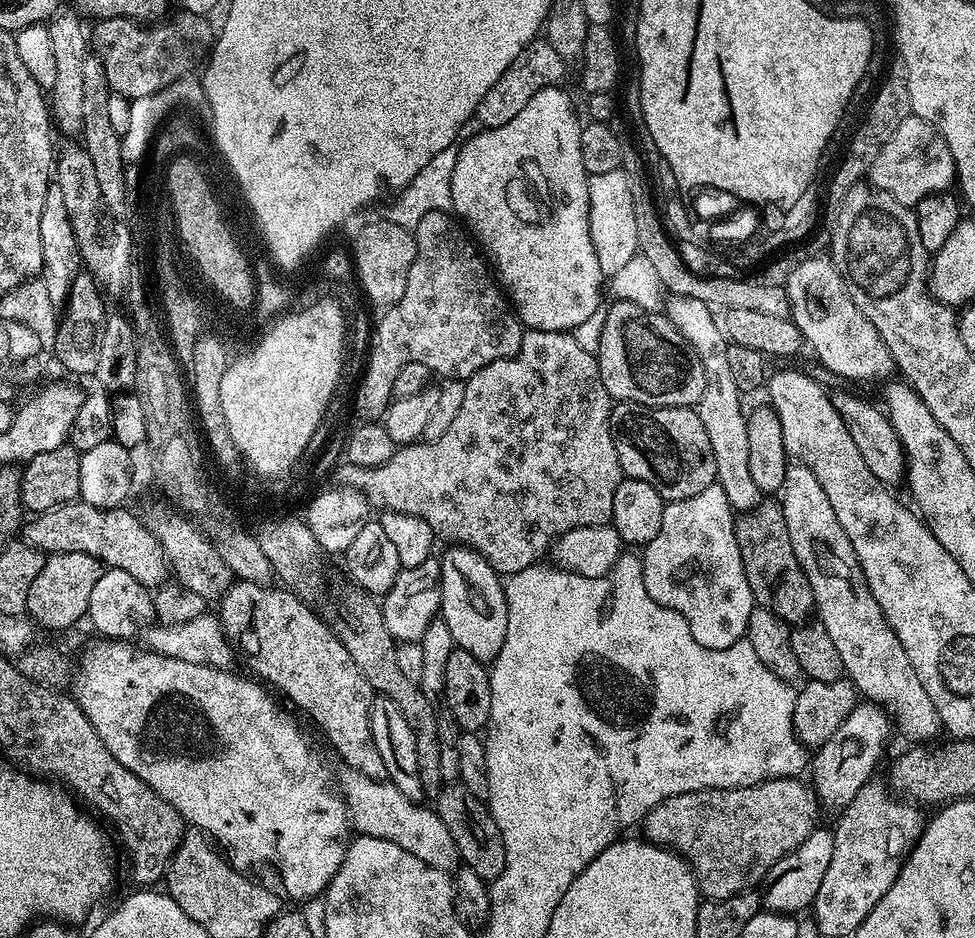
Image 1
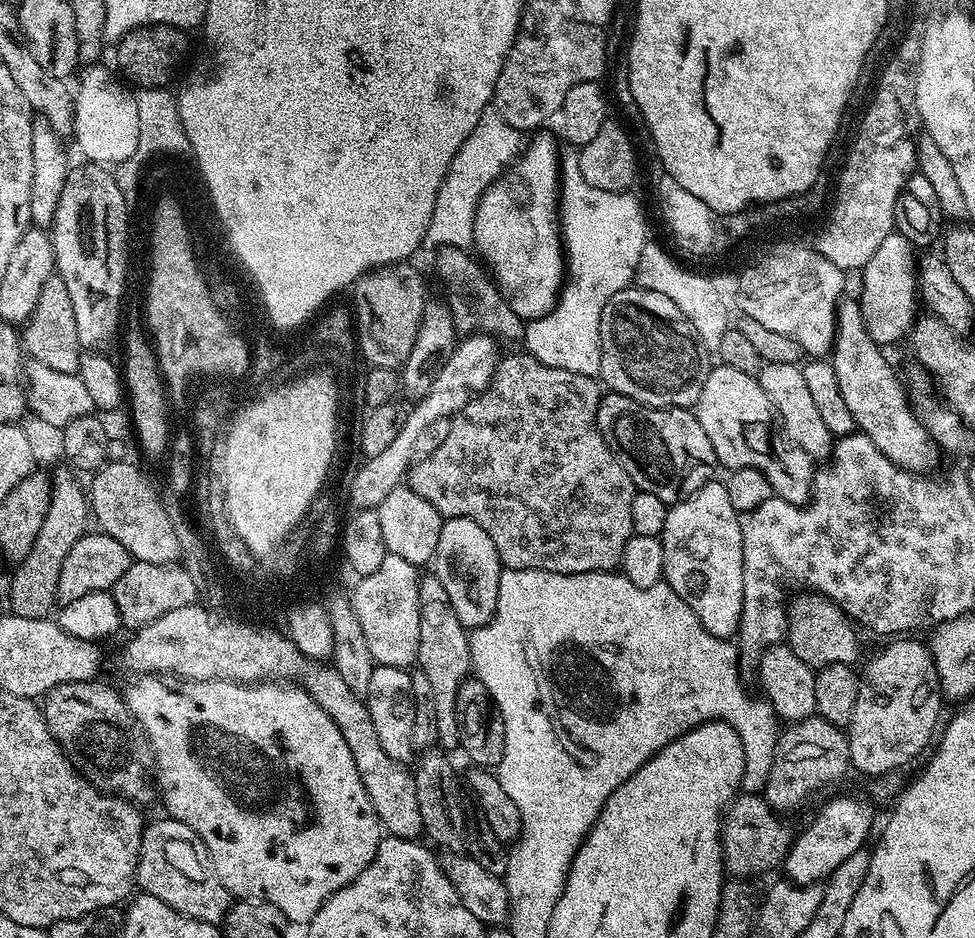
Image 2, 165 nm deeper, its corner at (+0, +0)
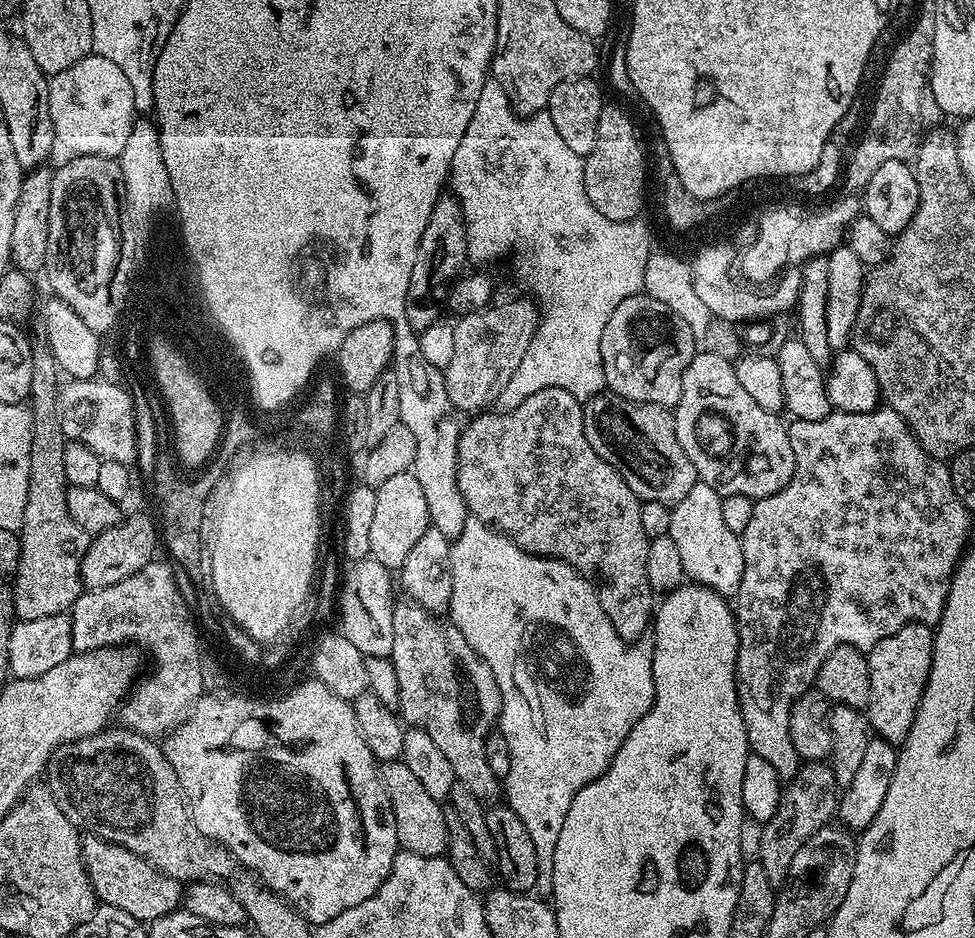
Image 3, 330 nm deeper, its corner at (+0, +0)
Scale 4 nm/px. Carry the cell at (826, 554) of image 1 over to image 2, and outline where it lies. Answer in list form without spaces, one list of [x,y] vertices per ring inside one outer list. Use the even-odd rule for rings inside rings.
[[[717,363],[717,368],[704,377],[704,385],[697,398],[694,411],[698,422],[702,422],[702,430],[706,430],[706,438],[710,438],[710,446],[714,446],[714,454],[725,469],[743,468],[751,466],[762,470],[770,482],[773,493],[781,496],[786,502],[807,505],[812,494],[812,477],[814,475],[814,461],[802,449],[797,448],[784,435],[780,422],[773,408],[770,398],[766,398],[766,390],[762,390],[759,379],[750,374],[742,374],[739,370],[724,363]]]

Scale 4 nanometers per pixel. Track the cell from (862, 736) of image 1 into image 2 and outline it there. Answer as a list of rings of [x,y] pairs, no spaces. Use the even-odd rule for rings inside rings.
[[[892,638],[881,652],[876,652],[868,660],[868,665],[859,673],[860,685],[854,701],[853,716],[850,718],[846,735],[852,759],[851,767],[860,772],[876,770],[900,770],[907,760],[912,760],[924,747],[933,743],[940,720],[940,700],[942,693],[936,678],[936,667],[927,643],[912,638]]]

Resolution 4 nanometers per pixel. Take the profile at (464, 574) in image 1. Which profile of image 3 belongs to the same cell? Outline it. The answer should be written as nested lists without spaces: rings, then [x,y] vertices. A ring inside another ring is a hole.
[[[443,371],[432,380],[419,380],[411,389],[412,405],[400,414],[400,422],[414,434],[414,462],[410,471],[418,478],[419,485],[426,492],[426,506],[430,510],[431,527],[442,530],[448,540],[455,540],[466,526],[470,513],[462,494],[456,485],[456,455],[462,431],[461,417],[446,394]]]

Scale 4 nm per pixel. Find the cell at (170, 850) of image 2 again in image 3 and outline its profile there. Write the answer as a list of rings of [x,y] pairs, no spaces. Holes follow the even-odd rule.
[[[85,835],[82,843],[84,868],[88,871],[88,881],[91,882],[100,904],[126,910],[126,914],[141,922],[157,920],[181,907],[181,881],[162,874],[138,854],[111,844],[108,840],[101,840],[99,836]]]

